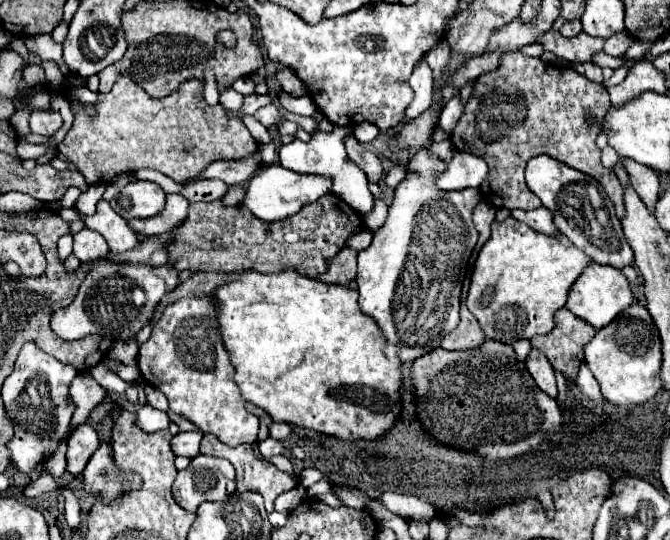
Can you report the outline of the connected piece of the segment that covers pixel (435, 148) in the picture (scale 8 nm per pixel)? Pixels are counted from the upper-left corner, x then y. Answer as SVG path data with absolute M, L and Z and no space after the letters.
M441 141L441 143L431 143L429 147L429 153L431 155L435 155L435 157L439 157L441 161L449 161L451 157L453 157L453 153L455 153L455 147L451 145L451 141Z

